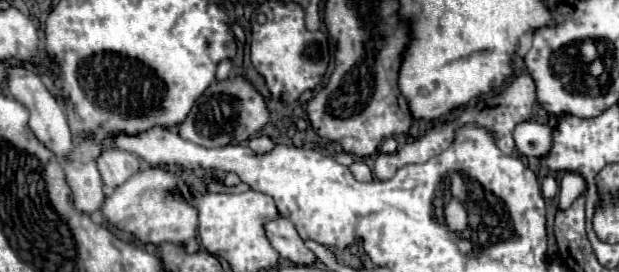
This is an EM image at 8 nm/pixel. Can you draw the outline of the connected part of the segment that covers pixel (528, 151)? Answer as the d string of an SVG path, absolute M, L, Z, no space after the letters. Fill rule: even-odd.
M522 122L514 130L516 148L528 158L530 156L544 158L552 146L552 133L553 128L550 126L544 126L538 122Z

